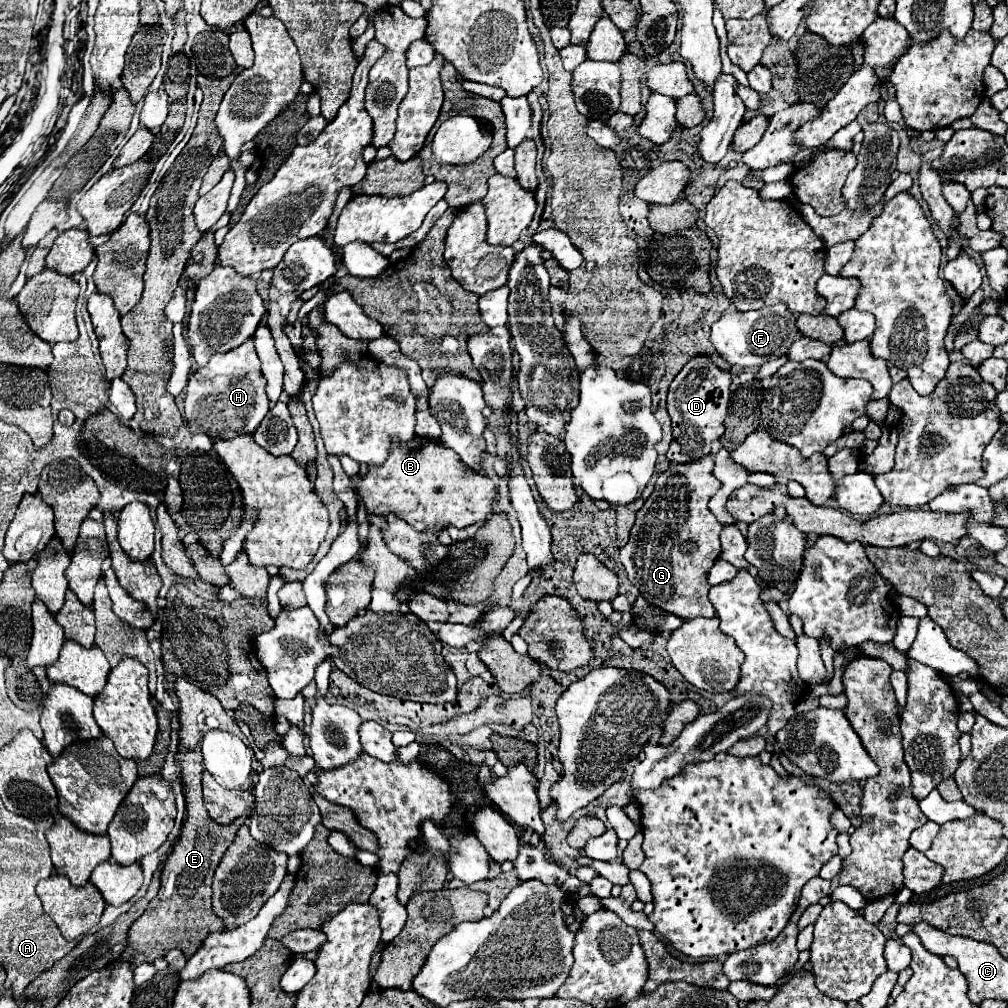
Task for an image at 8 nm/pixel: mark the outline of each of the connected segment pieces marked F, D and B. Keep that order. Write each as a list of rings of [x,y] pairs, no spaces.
[[[773,305],[757,311],[725,311],[719,321],[711,327],[711,343],[715,351],[729,363],[737,367],[761,367],[765,361],[785,355],[785,349],[799,337],[795,327],[795,315],[791,315],[785,305]]]
[[[693,357],[677,373],[667,395],[667,413],[673,425],[673,441],[667,451],[671,463],[693,463],[711,453],[711,443],[725,431],[723,421],[729,407],[731,375],[711,363],[709,357]]]
[[[415,435],[407,443],[393,439],[389,457],[383,465],[367,465],[367,471],[361,473],[357,479],[357,495],[361,497],[367,513],[371,513],[371,515],[387,517],[393,513],[399,519],[407,521],[417,531],[437,533],[449,525],[461,529],[461,527],[467,527],[473,523],[485,523],[491,517],[491,505],[493,505],[493,499],[497,497],[497,491],[489,477],[467,471],[463,467],[463,461],[457,457],[457,453],[453,453],[453,449],[443,447],[435,439]]]

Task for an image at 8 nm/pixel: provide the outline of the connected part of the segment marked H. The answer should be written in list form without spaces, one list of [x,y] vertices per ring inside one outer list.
[[[251,339],[229,353],[213,355],[205,367],[191,375],[187,385],[185,419],[191,425],[191,431],[205,433],[213,439],[231,439],[253,433],[269,411],[265,385],[267,381],[261,373],[259,357]]]

